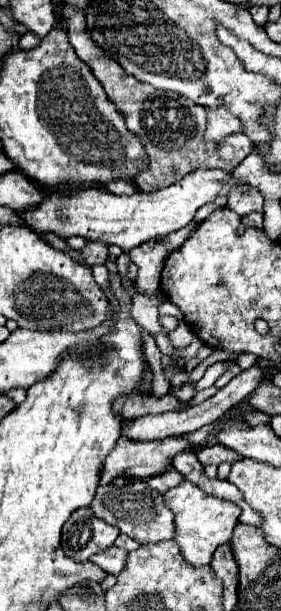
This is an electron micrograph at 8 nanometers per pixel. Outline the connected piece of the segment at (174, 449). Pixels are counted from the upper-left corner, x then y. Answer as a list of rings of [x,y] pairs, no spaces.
[[[122,436],[116,442],[116,448],[104,460],[104,466],[100,470],[100,486],[110,484],[116,476],[126,476],[130,480],[144,480],[144,478],[162,474],[168,470],[172,458],[182,450],[194,450],[194,446],[190,446],[186,440],[172,438],[172,436],[164,438],[164,440],[154,440],[154,442],[134,442],[134,440],[128,440]]]

